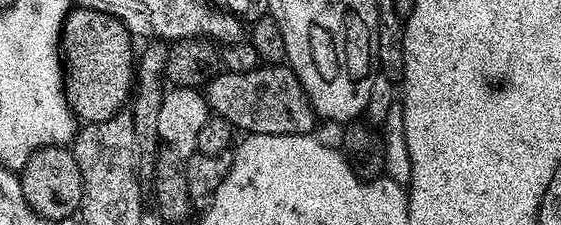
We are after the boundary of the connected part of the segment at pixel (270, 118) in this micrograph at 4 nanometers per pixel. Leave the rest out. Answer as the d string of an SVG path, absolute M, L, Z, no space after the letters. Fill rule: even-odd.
M265 64L249 73L217 72L206 86L209 110L215 116L224 117L233 130L244 129L245 134L294 135L311 134L318 124L310 99L294 70L287 64ZM264 68L264 69L263 69Z

